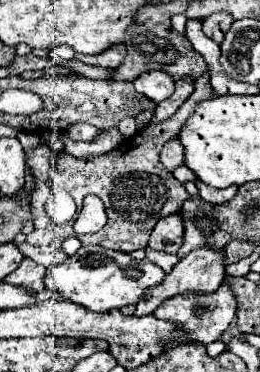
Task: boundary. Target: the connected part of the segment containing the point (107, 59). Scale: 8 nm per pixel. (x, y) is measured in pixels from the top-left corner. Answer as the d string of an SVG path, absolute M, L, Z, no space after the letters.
M124 44L112 46L110 50L98 54L98 56L84 56L84 54L76 54L76 60L84 62L84 64L92 64L92 66L104 66L104 68L118 68L122 64L122 60L126 58L126 48Z

